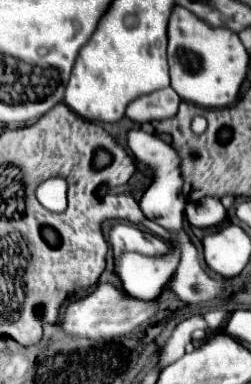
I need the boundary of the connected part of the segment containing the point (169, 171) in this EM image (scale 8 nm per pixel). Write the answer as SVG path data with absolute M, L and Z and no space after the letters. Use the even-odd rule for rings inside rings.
M130 129L126 135L126 141L128 141L128 147L138 161L142 161L150 167L156 167L154 169L154 181L140 199L140 209L146 213L148 219L156 221L168 233L178 235L180 227L184 227L184 205L186 205L186 199L180 195L182 177L180 177L180 169L178 169L178 165L180 165L178 153L168 143L164 143L156 135L146 133L144 129Z

